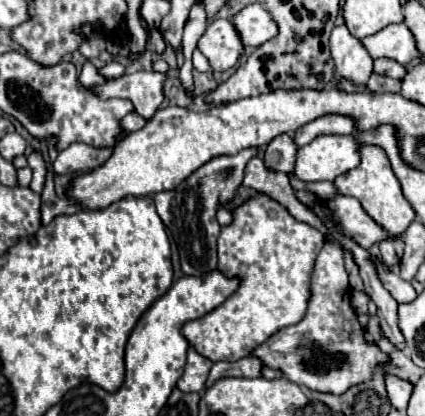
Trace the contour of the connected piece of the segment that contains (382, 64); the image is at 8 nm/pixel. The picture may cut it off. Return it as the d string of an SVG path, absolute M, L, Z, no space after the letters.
M377 59L375 67L373 67L373 73L393 77L393 79L403 79L405 77L405 67L399 65L397 61L391 61L391 59Z

